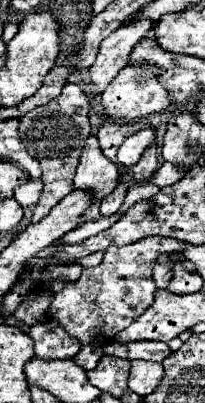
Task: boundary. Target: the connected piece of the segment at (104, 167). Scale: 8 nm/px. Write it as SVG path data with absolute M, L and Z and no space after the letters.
M89 136L85 146L83 146L83 154L81 154L81 162L77 166L77 174L75 174L75 188L81 190L93 190L95 192L95 202L89 206L89 210L85 212L85 220L97 220L99 214L99 202L111 194L111 190L119 184L119 174L117 174L117 164L107 160L101 152L99 140L97 136Z

